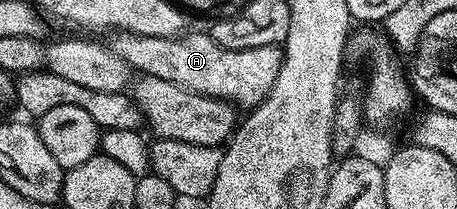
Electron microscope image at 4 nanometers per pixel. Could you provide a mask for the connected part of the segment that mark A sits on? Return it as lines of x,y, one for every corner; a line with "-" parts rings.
120,32
113,38
116,39
111,39
112,51
122,56
122,60
126,60
133,71
150,78
170,80
170,84
178,84
195,94
221,98
222,101
231,102
240,108
256,106
268,95
282,61
280,46
231,50
219,46
208,32
185,32
175,38

